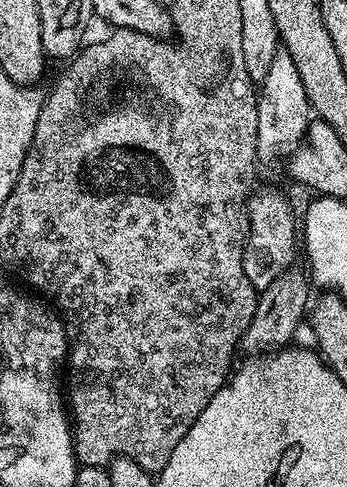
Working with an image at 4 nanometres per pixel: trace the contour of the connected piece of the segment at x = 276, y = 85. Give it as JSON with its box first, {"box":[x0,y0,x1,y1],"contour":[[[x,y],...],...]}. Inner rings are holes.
{"box":[258,49,312,163],"contour":[[[279,49],[272,57],[265,79],[260,83],[258,95],[258,159],[270,163],[273,159],[289,156],[303,142],[307,127],[312,122],[310,99],[304,93],[300,73],[292,65],[292,57]]]}

